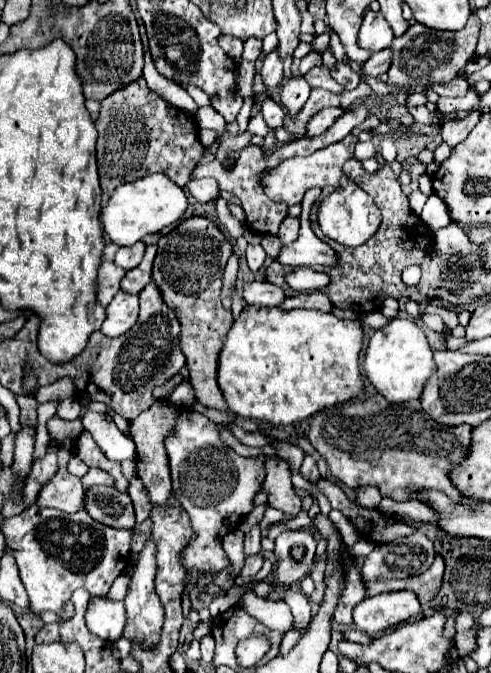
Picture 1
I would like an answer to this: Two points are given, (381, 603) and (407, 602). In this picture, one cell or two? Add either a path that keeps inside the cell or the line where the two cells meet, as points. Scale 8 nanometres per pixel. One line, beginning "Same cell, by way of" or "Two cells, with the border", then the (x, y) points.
Same cell, by way of (394, 601)

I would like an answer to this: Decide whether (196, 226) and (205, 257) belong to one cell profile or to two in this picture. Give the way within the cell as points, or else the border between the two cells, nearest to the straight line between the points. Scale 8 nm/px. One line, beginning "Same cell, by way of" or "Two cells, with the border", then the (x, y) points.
Same cell, by way of (199, 242)

